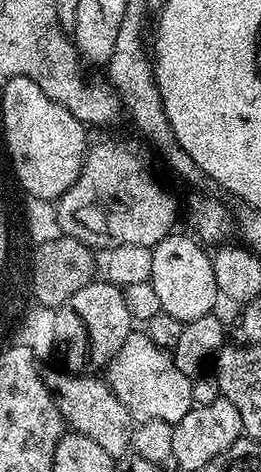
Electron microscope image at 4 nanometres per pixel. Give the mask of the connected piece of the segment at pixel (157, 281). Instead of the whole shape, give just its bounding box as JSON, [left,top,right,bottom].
[150,233,218,323]

